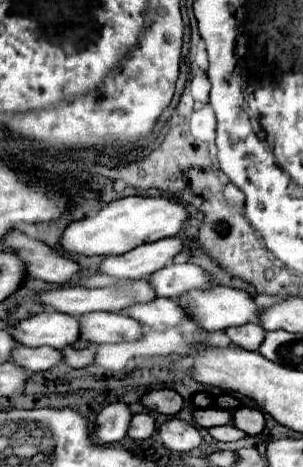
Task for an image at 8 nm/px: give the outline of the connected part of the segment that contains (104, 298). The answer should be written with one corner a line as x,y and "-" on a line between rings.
135,281
125,287
103,287
103,289
85,289
85,287
61,287
53,291
43,291
39,301
45,307
55,311
79,317
93,311
125,311
129,305
149,303
157,295
153,293
151,283

